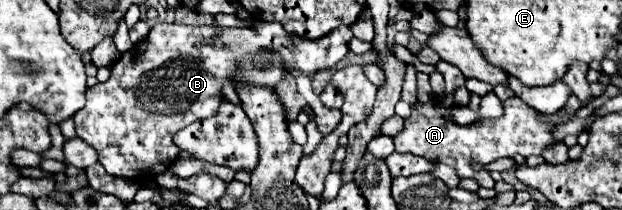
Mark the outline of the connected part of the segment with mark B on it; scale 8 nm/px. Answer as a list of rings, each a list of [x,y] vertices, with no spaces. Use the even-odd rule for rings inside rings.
[[[255,20],[249,28],[157,22],[147,38],[119,56],[119,60],[111,66],[111,76],[107,82],[99,82],[93,88],[87,88],[87,104],[73,116],[77,136],[97,150],[99,162],[111,176],[145,182],[147,176],[167,170],[169,164],[179,158],[181,150],[175,146],[173,136],[181,128],[199,118],[211,118],[217,114],[223,100],[223,82],[251,82],[257,86],[275,88],[279,82],[285,80],[285,74],[291,74],[291,70],[313,76],[315,72],[333,68],[339,60],[343,60],[343,56],[349,52],[347,44],[351,38],[353,34],[349,26],[339,26],[317,40],[305,40],[297,34],[285,32],[281,24],[265,20]]]

